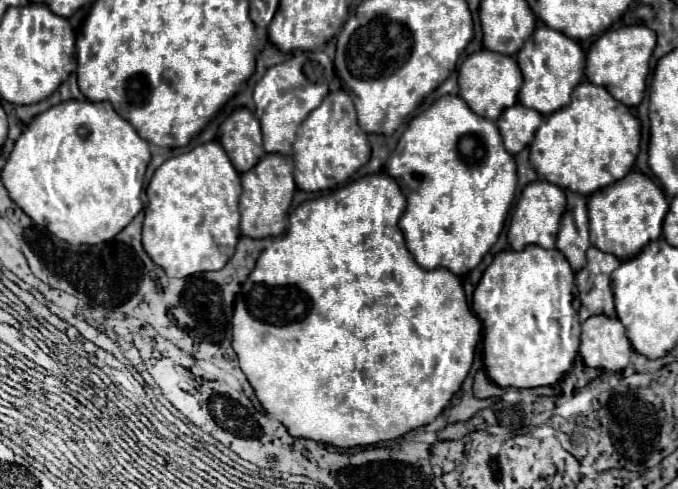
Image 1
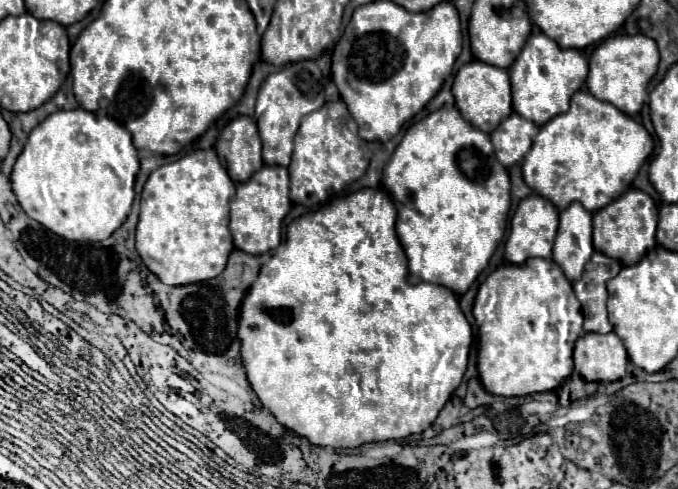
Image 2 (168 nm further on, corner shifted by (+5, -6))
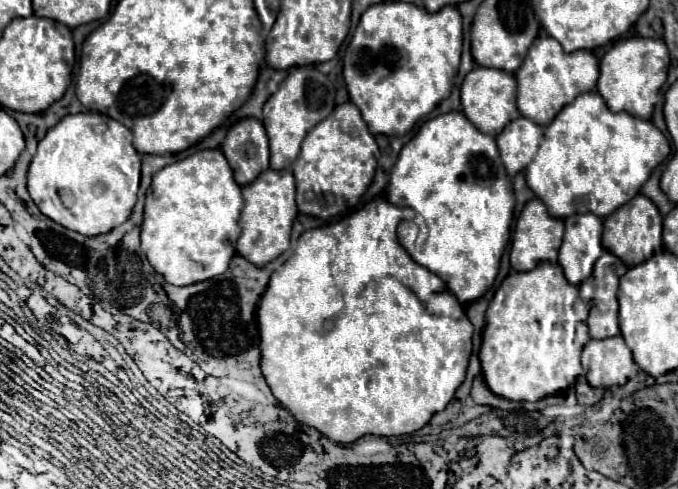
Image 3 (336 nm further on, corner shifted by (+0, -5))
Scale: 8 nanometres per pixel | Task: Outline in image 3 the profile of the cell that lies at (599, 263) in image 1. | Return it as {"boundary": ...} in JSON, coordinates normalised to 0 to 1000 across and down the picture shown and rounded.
{"boundary":[[[894,513],[876,542],[870,571],[864,571],[864,579],[855,583],[855,607],[864,620],[876,620],[870,628],[870,648],[867,648],[870,685],[876,693],[894,693],[894,689],[906,689],[914,681],[914,673],[912,673],[912,571],[920,558],[923,558],[923,542],[909,521],[900,521]]]}

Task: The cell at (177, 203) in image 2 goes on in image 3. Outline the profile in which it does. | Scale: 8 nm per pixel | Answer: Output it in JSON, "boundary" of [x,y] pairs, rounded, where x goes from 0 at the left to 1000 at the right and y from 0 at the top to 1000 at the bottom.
{"boundary":[[[301,305],[245,337],[224,362],[215,395],[209,513],[221,542],[254,583],[283,583],[327,562],[348,521],[358,380],[345,370],[324,305]]]}

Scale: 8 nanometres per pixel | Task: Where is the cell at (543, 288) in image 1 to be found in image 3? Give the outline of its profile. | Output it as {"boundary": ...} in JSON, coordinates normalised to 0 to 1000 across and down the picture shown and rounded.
{"boundary":[[[794,538],[794,546],[788,546],[785,554],[758,554],[752,558],[735,587],[735,595],[729,599],[726,616],[720,620],[720,636],[717,636],[717,669],[714,669],[711,685],[711,710],[708,710],[708,742],[711,742],[711,765],[717,787],[723,791],[723,800],[729,800],[732,808],[737,812],[746,812],[746,816],[755,816],[755,820],[794,820],[805,808],[817,808],[829,796],[838,796],[841,787],[847,787],[847,779],[853,775],[853,767],[858,767],[858,746],[855,746],[855,722],[858,722],[858,710],[870,695],[867,677],[867,644],[872,624],[861,620],[853,603],[853,587],[838,579],[838,571],[832,566],[832,554],[823,538]]]}

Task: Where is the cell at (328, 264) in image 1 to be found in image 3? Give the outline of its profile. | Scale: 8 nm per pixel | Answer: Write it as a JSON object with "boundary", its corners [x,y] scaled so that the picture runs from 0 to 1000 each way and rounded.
{"boundary":[[[555,403],[534,419],[531,427],[507,440],[504,448],[454,468],[442,481],[434,517],[413,542],[401,566],[398,579],[381,616],[381,677],[383,677],[383,755],[386,767],[401,800],[401,808],[410,816],[416,832],[422,832],[440,865],[451,865],[454,873],[469,877],[478,894],[484,894],[493,906],[522,906],[525,898],[537,890],[560,890],[560,894],[578,894],[578,890],[605,890],[617,877],[622,877],[640,845],[652,840],[670,812],[670,800],[684,783],[687,775],[687,751],[696,722],[696,661],[684,640],[684,628],[676,620],[676,611],[661,595],[658,579],[643,566],[637,554],[617,542],[602,513],[590,501],[584,485],[584,464],[593,450],[606,450],[612,444],[612,431],[602,423],[581,423],[575,411]]]}

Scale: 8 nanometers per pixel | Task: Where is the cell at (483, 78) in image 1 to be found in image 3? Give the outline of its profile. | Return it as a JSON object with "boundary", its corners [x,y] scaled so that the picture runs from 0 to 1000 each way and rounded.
{"boundary":[[[699,137],[681,166],[678,202],[684,235],[705,260],[711,272],[735,276],[746,252],[764,243],[767,231],[761,223],[761,162],[758,153],[740,141],[720,141],[720,137]]]}

